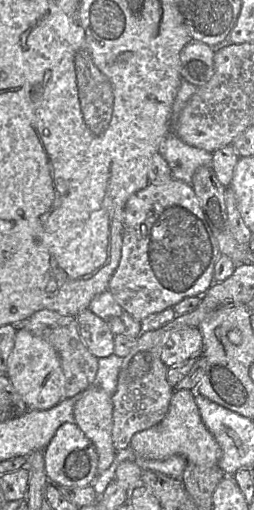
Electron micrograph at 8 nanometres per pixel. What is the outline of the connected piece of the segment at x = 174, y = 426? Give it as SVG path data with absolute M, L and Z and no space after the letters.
M176 390L170 399L169 408L162 421L155 426L136 433L129 447L140 457L164 460L173 455L183 456L187 464L211 468L219 465L221 448L202 421L194 398L194 390Z

